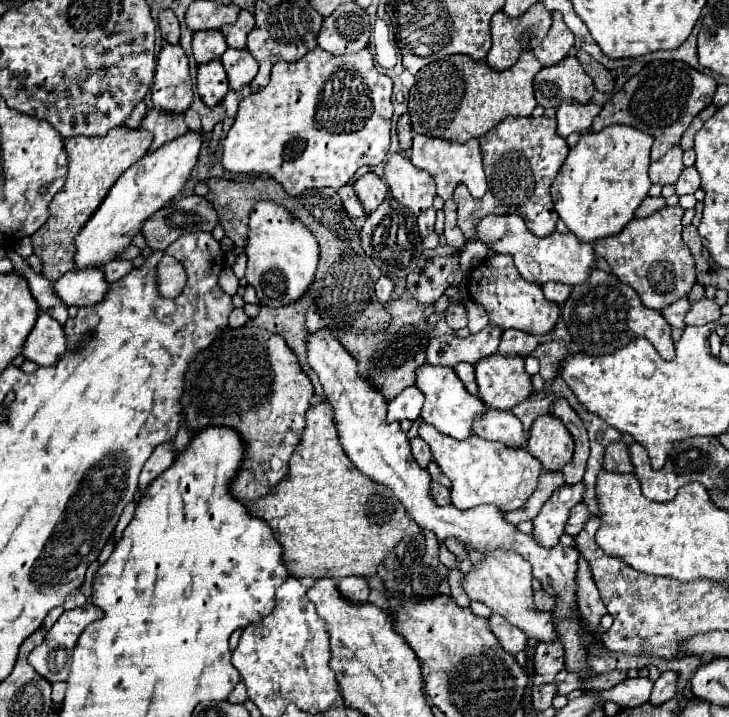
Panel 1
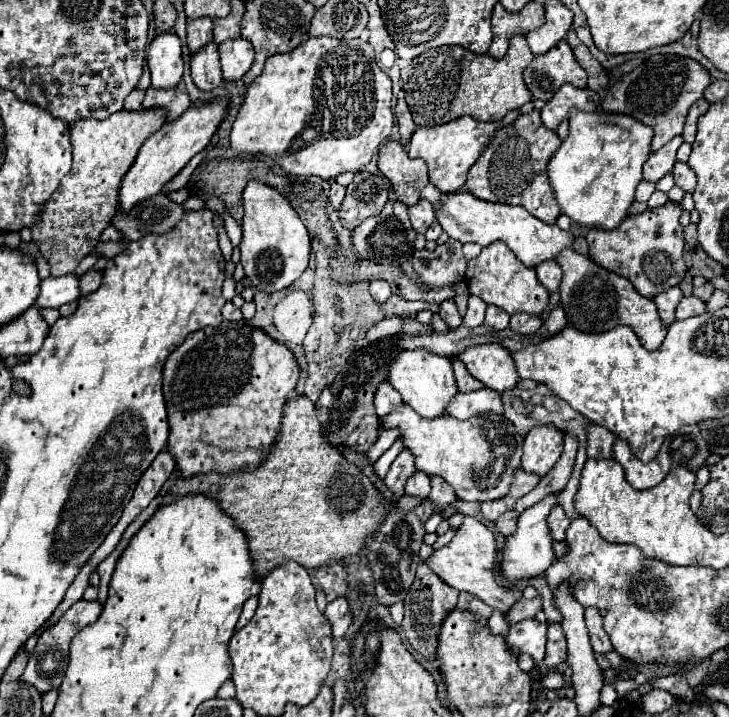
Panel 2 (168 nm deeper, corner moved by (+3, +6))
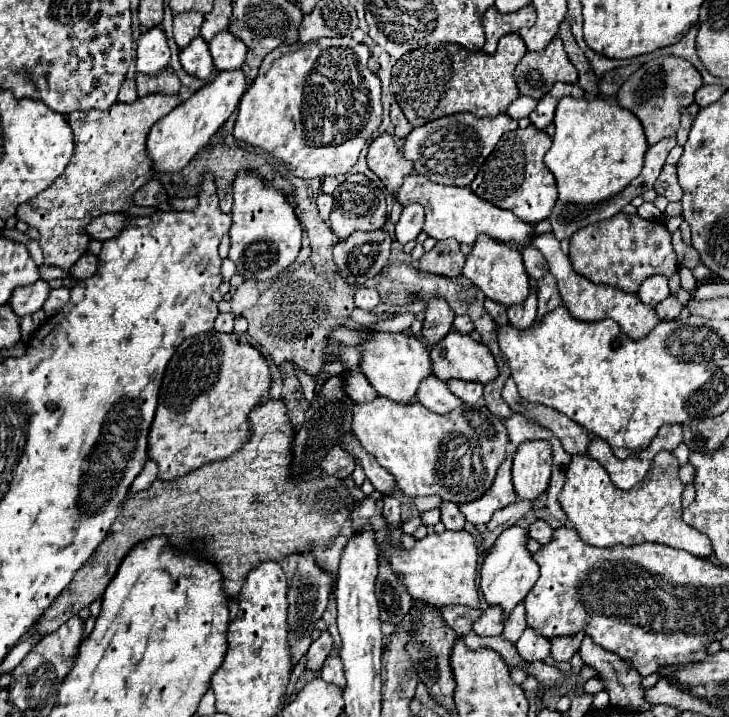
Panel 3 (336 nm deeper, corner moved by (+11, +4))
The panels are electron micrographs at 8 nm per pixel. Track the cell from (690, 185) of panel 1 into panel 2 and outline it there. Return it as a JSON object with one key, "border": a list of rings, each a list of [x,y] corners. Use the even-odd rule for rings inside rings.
{"border":[[[676,163],[672,175],[674,175],[676,185],[678,185],[682,191],[686,191],[686,193],[692,193],[692,191],[694,191],[696,177],[694,177],[694,171],[692,171],[686,163]]]}

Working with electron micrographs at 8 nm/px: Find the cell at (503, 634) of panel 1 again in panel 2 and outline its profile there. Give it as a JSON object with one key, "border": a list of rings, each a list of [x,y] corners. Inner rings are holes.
{"border":[[[524,619],[510,627],[510,633],[506,635],[506,641],[516,647],[520,653],[528,653],[536,665],[542,663],[546,653],[546,641],[548,641],[548,625],[532,619]]]}

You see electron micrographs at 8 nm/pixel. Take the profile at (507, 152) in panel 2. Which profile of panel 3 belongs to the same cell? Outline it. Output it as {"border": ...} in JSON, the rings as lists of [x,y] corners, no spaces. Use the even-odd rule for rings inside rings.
{"border":[[[532,123],[526,129],[518,127],[506,133],[476,173],[476,179],[470,183],[470,189],[484,201],[514,211],[516,217],[526,223],[540,223],[548,219],[558,199],[554,175],[546,169],[542,161],[550,145],[552,139],[544,131],[536,129]]]}

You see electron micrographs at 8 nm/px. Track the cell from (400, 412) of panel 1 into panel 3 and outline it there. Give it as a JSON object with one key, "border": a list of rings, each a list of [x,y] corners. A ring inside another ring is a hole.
{"border":[[[352,371],[348,377],[346,377],[346,391],[348,395],[356,401],[356,403],[372,403],[378,393],[376,389],[368,383],[368,379],[360,373],[360,371]]]}

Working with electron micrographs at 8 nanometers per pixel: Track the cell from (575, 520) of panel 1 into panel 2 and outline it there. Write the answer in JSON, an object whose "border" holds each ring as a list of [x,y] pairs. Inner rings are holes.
{"border":[[[556,505],[556,509],[550,511],[548,515],[548,527],[550,527],[550,533],[552,533],[552,539],[554,541],[564,541],[566,539],[566,529],[570,525],[570,519],[564,515],[564,511]]]}

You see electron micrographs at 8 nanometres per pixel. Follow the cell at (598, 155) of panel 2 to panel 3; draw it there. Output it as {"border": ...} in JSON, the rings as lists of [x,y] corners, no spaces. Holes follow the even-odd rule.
{"border":[[[562,97],[556,107],[554,125],[556,125],[556,133],[552,137],[552,147],[544,155],[544,163],[556,179],[560,201],[576,203],[576,205],[596,205],[618,195],[632,179],[640,175],[644,153],[648,149],[646,135],[636,115],[628,113],[628,109],[622,109],[614,97],[606,97],[606,99],[598,97],[592,101]]]}

